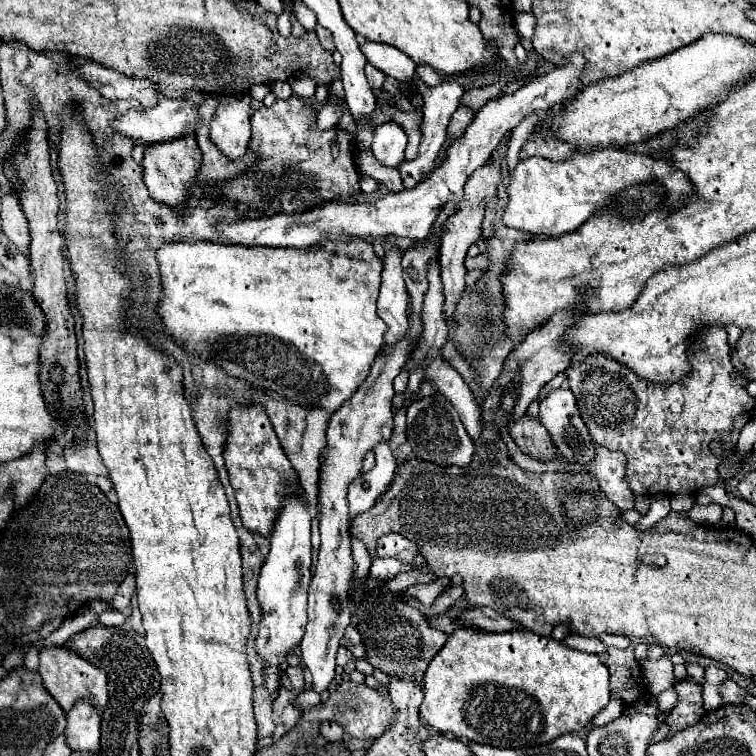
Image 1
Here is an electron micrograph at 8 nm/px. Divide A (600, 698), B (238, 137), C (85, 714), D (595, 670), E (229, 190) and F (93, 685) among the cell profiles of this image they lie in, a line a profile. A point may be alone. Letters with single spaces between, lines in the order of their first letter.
A D
B
C
E
F

